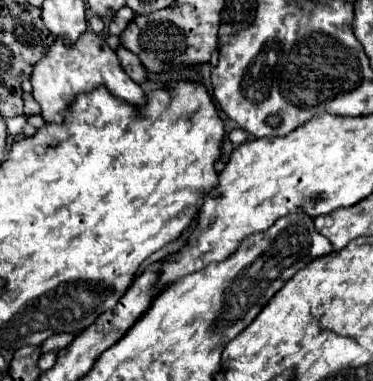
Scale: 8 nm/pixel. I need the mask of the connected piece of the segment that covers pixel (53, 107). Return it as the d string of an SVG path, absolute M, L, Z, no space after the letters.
M90 28L78 38L78 44L74 42L74 46L54 38L46 56L42 56L42 60L38 60L38 64L32 68L30 82L32 82L32 96L42 108L40 116L46 122L54 124L62 124L60 112L72 104L76 94L92 92L98 86L106 86L114 96L130 102L132 106L144 106L146 102L144 90L124 72L116 52L106 44L106 40L100 34L94 34Z

